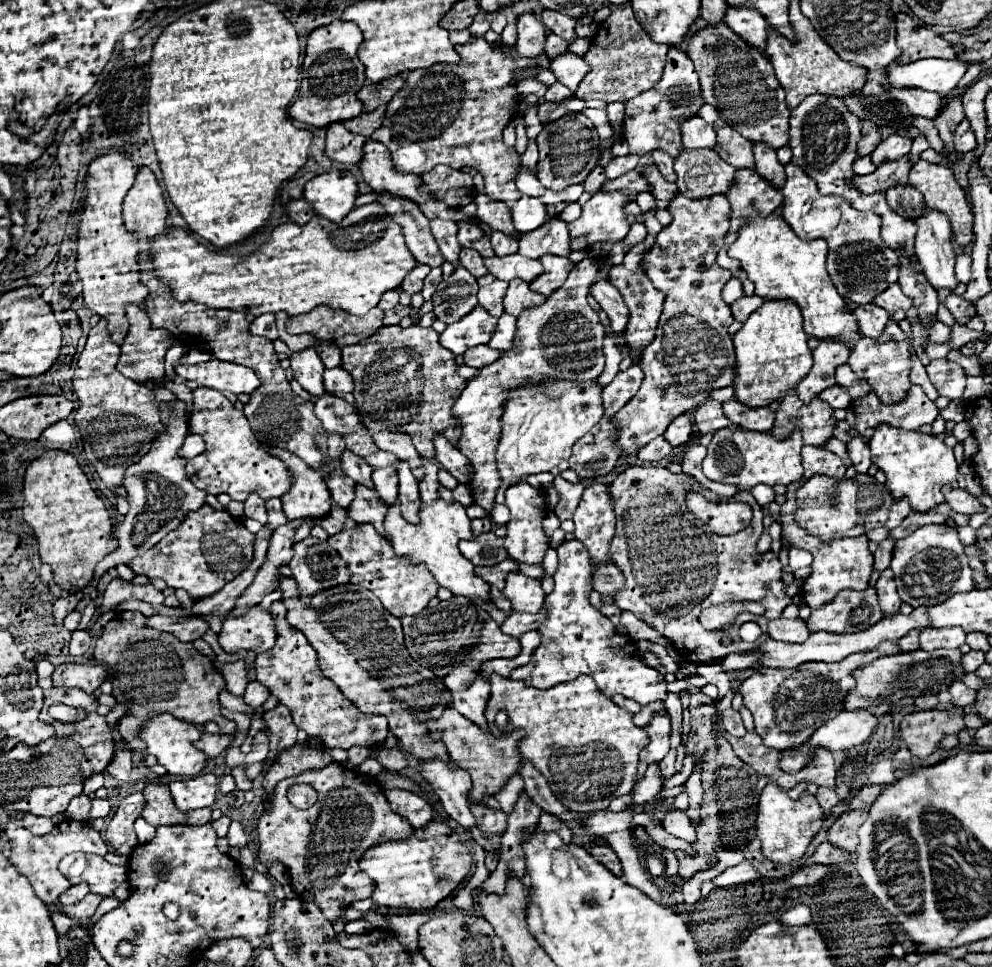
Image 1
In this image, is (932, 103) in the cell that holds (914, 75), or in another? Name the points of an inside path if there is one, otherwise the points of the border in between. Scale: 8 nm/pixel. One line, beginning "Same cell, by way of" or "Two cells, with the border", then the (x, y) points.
Two cells, with the border (890, 86), (897, 88), (898, 90), (917, 88), (918, 90), (925, 90), (928, 92), (938, 93), (939, 95), (945, 97)

